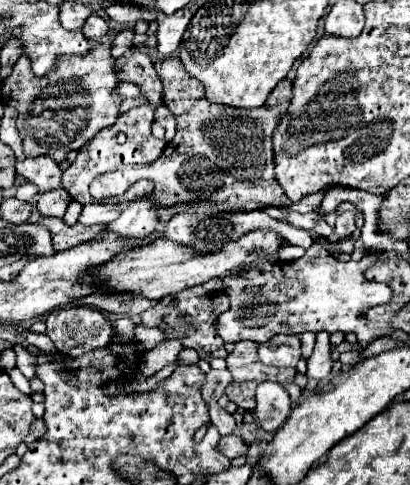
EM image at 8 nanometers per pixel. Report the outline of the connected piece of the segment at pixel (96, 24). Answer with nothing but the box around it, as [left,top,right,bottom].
[83,16,107,40]

